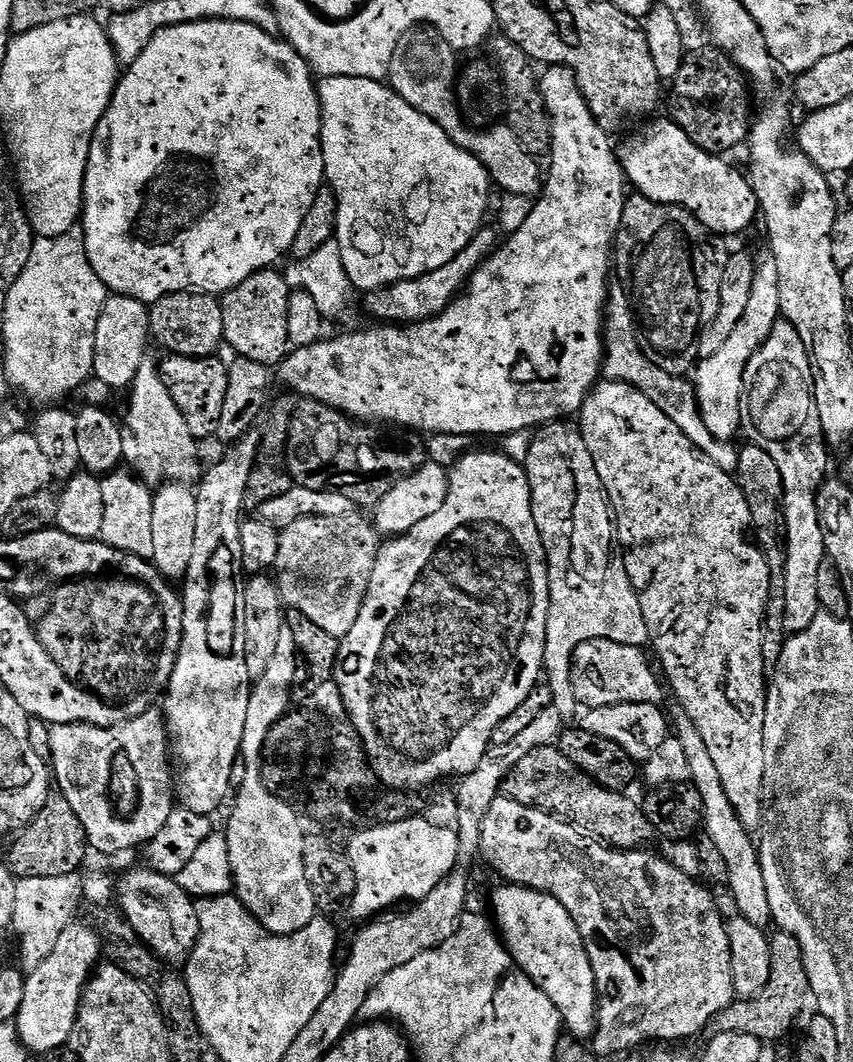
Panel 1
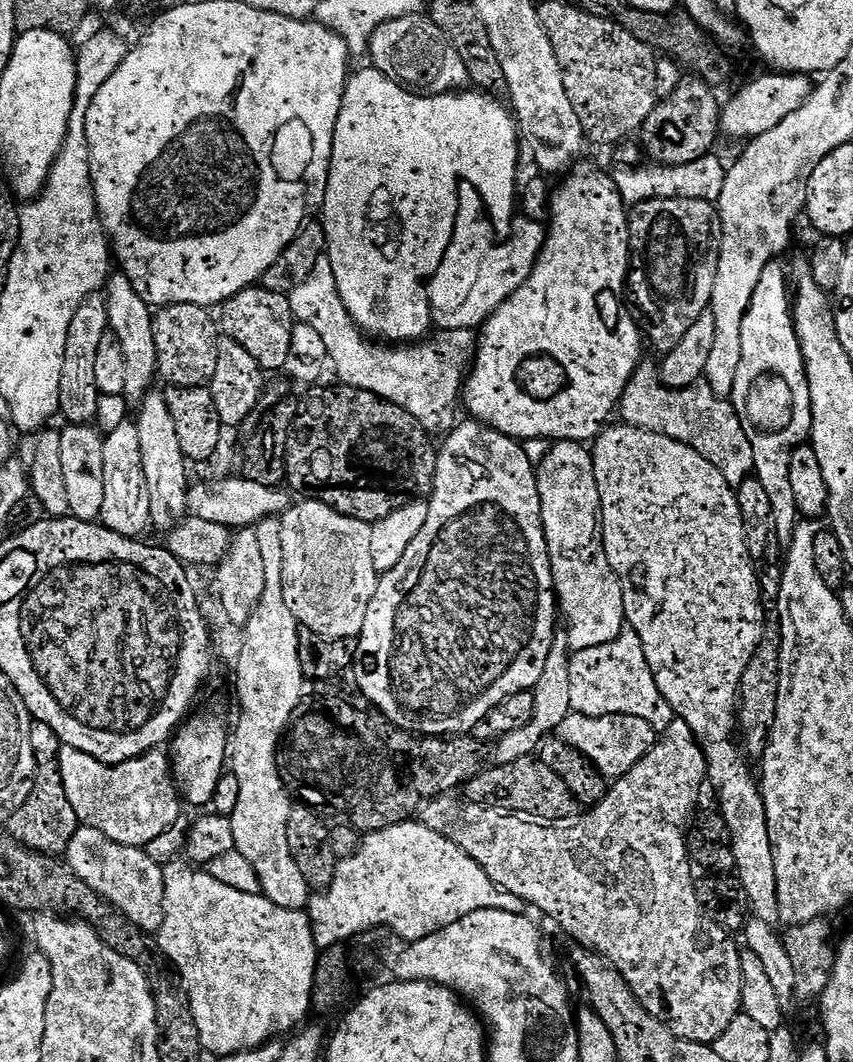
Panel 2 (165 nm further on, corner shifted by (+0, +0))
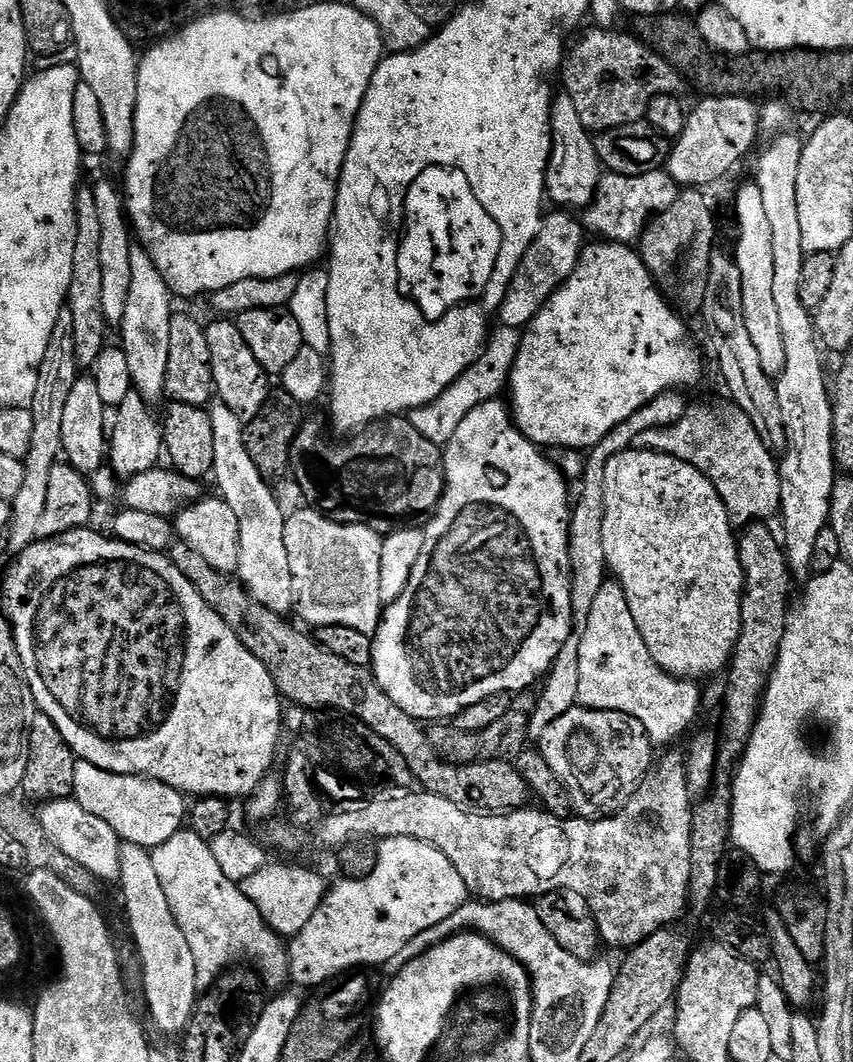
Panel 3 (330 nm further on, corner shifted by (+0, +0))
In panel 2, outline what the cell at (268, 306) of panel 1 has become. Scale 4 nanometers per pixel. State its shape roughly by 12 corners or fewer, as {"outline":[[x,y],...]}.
{"outline":[[263,286],[224,301],[218,323],[265,373],[280,372],[294,325]]}

